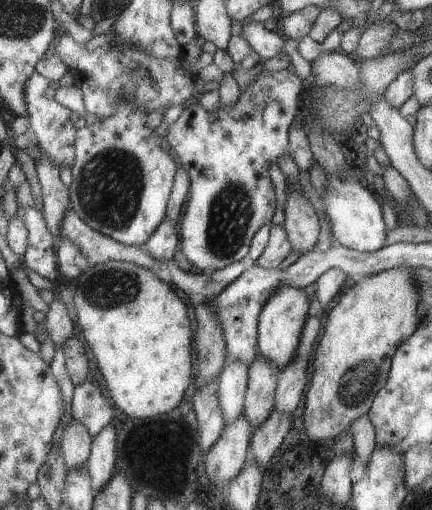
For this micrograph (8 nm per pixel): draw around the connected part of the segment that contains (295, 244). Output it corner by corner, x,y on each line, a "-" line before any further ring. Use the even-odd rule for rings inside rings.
290,191
288,195
290,197
286,199
283,211
285,218
283,227
290,243
290,253
300,257
315,250
314,245
320,229
310,201
296,191
294,193

